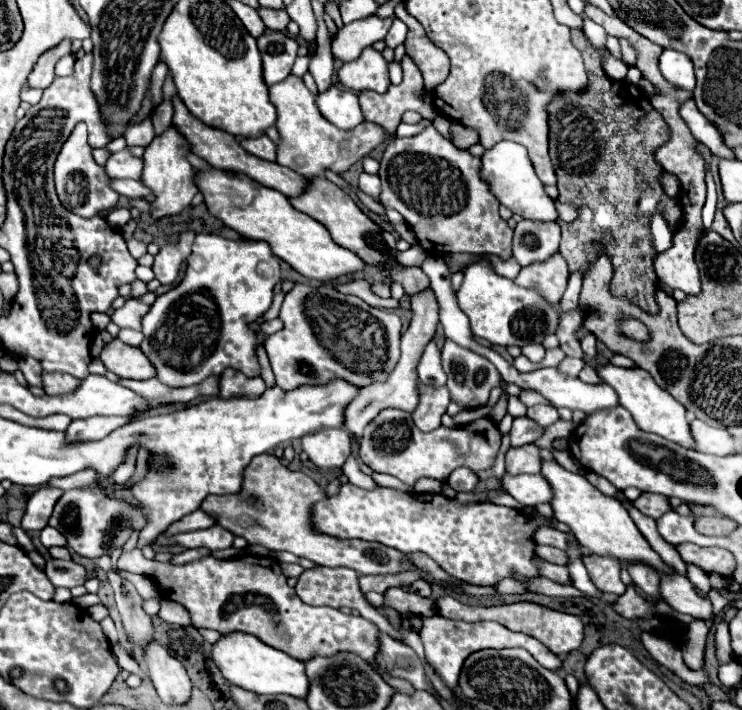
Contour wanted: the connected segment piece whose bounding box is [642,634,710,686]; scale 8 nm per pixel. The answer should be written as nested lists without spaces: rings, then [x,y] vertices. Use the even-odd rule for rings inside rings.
[[[642,634],[642,644],[644,644],[644,648],[648,650],[648,654],[650,654],[658,664],[662,664],[662,666],[666,666],[668,670],[672,670],[684,684],[702,686],[702,684],[710,682],[710,678],[708,678],[708,674],[706,674],[704,670],[692,672],[692,670],[688,670],[688,668],[684,666],[680,648],[676,648],[670,640]]]

